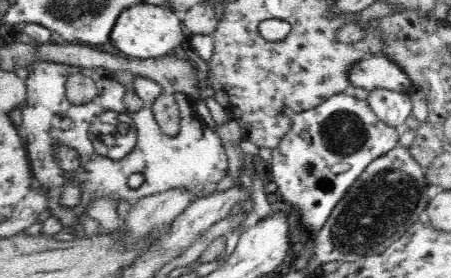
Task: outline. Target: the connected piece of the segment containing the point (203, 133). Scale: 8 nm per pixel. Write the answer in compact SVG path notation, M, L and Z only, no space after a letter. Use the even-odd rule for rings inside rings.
M37 58L26 63L24 69L27 69L28 75L24 80L26 98L19 131L27 145L25 149L35 171L35 183L47 188L49 208L59 221L75 223L73 217L85 213L87 203L99 197L112 197L117 201L128 199L133 205L139 198L179 186L201 198L215 193L218 181L228 175L228 157L220 136L191 113L186 93L174 93L182 113L182 130L181 135L171 138L161 132L154 118L152 105L163 93L163 86L151 78L134 76L132 79L135 91L145 101L141 111L132 113L123 103L125 86L113 77L101 77L94 68ZM74 73L87 75L95 82L98 93L92 102L74 105L67 100L65 82ZM61 145L77 152L81 165L74 172L64 171L55 161L55 153ZM77 173L82 193L79 203L65 206L61 204L63 189L73 183ZM134 173L145 176L144 183L137 189L127 185L127 180Z

